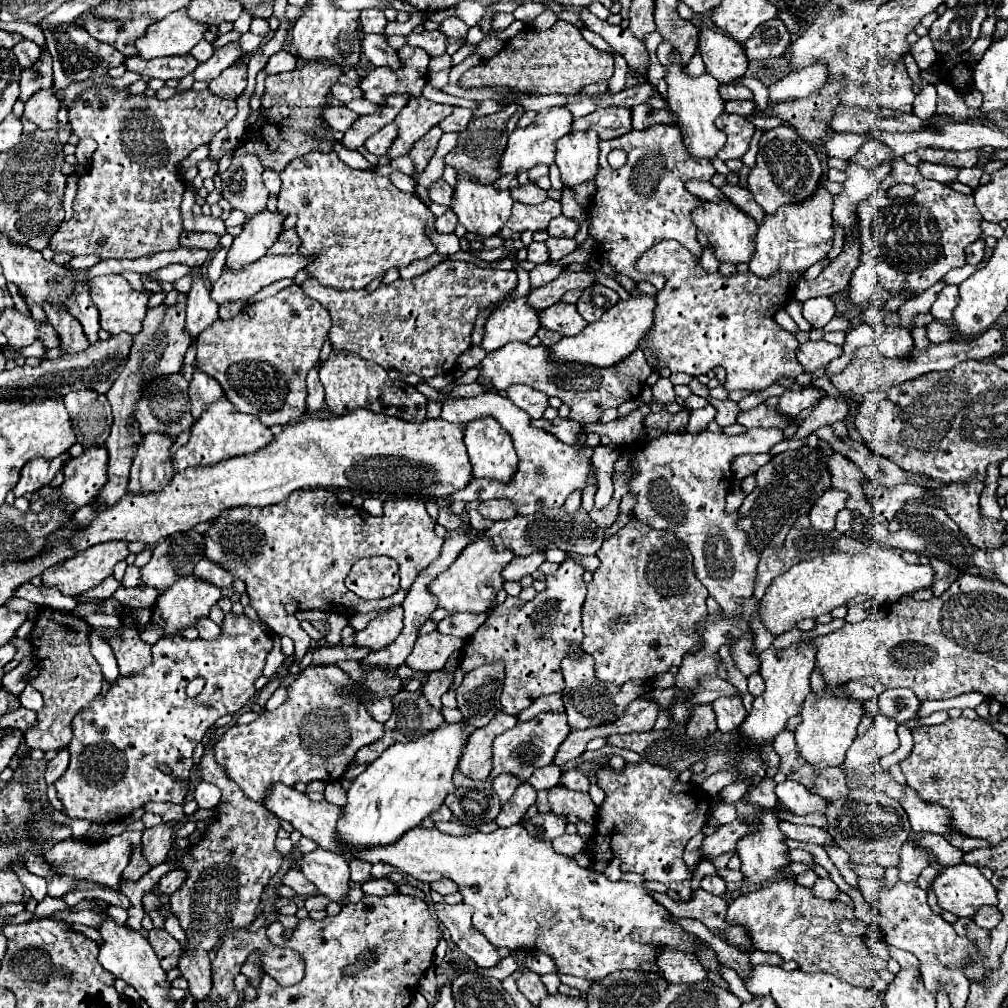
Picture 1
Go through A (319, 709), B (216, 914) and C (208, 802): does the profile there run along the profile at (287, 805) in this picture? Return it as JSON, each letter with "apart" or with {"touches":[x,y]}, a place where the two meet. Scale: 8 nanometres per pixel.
{"A":{"touches":[273,784]},"B":{"touches":[270,811]},"C":"apart"}

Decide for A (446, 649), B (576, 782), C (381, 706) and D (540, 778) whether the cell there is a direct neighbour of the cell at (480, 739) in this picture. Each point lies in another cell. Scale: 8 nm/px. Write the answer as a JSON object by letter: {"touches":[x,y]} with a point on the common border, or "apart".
{"A":"apart","B":"apart","C":"apart","D":"apart"}

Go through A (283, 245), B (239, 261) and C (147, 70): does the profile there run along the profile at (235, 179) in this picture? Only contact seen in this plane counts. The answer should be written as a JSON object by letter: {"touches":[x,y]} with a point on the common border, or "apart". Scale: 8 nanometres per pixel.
{"A":"apart","B":{"touches":[256,215]},"C":"apart"}

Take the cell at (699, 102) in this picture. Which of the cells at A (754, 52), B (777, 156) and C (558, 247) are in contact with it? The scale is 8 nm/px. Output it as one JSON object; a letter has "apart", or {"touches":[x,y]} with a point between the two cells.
{"A":"apart","B":"apart","C":"apart"}

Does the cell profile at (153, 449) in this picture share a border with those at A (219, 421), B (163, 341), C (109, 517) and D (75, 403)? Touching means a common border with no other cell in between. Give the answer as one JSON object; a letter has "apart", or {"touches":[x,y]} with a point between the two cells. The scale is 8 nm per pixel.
{"A":{"touches":[172,465]},"B":{"touches":[131,463]},"C":{"touches":[152,492]},"D":"apart"}

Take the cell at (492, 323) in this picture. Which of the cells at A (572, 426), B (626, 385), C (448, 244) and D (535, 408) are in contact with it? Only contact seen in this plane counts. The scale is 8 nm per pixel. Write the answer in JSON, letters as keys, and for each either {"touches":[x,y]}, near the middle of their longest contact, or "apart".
{"A":"apart","B":{"touches":[507,343]},"C":"apart","D":"apart"}

